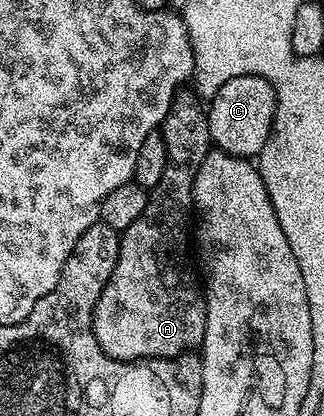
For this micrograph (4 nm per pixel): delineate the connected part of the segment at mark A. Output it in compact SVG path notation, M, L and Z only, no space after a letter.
M178 93L174 98L159 127L167 148L163 180L149 191L149 203L147 208L143 208L143 216L139 216L131 228L120 231L121 243L115 268L93 309L93 331L99 348L120 362L136 362L138 358L178 358L180 354L196 351L205 340L205 295L185 261L189 258L189 242L191 246L193 185L203 160L211 153L211 141L206 107L196 93L185 93Z

